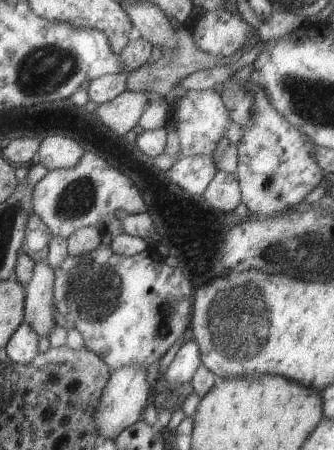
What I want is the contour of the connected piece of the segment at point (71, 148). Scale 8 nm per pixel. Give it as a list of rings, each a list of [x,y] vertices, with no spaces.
[[[48,136],[39,146],[39,162],[47,170],[75,168],[85,154],[81,143],[62,136]]]

